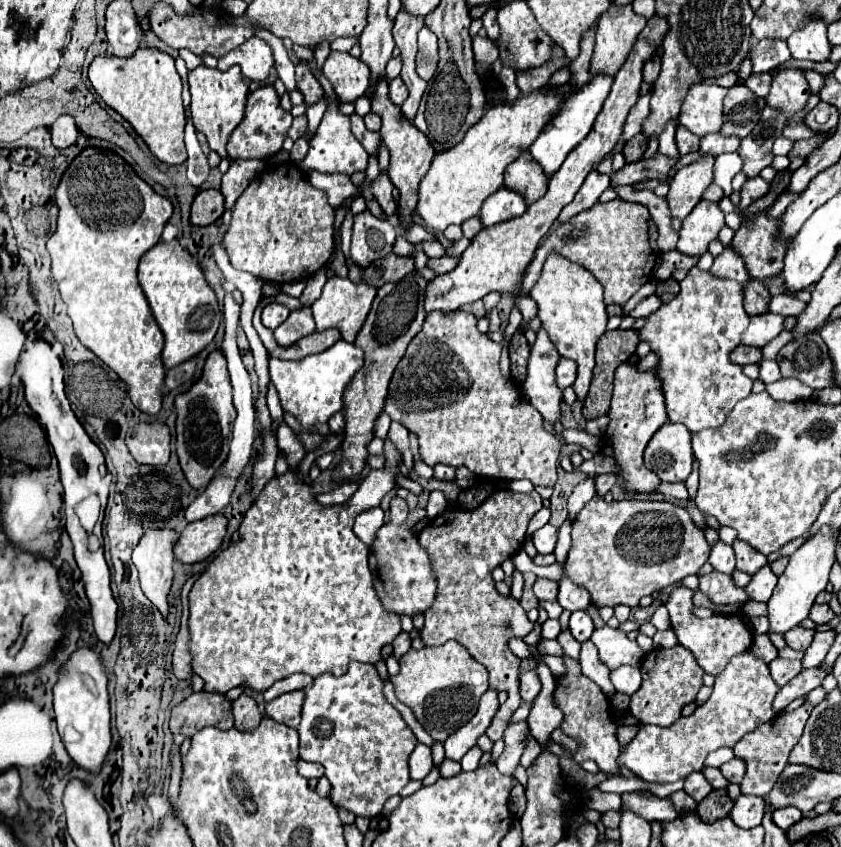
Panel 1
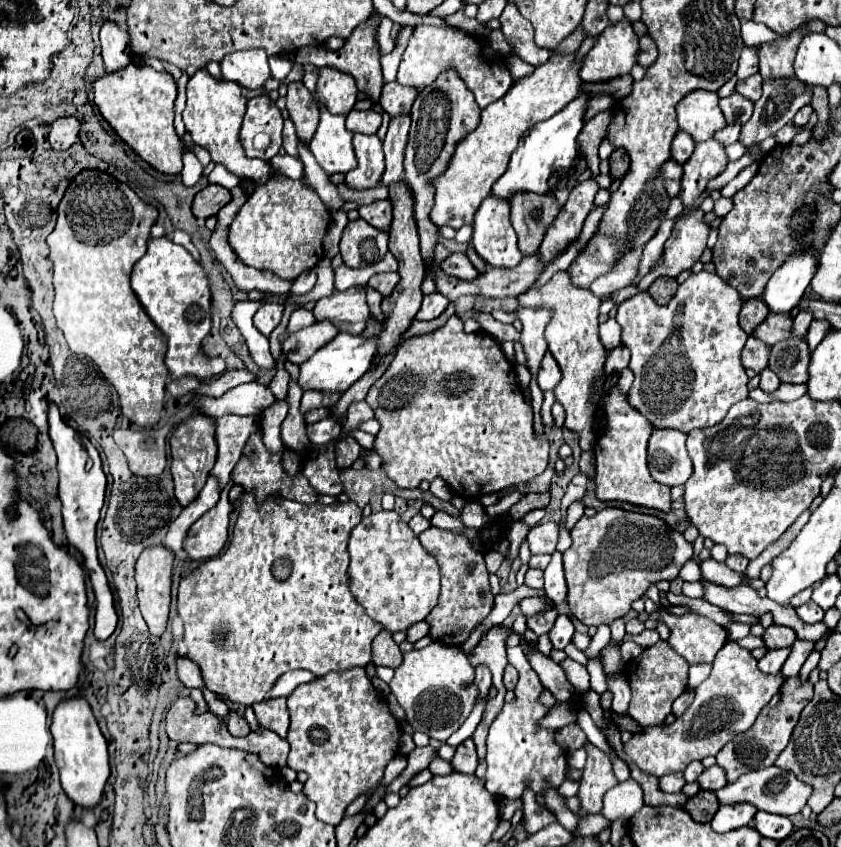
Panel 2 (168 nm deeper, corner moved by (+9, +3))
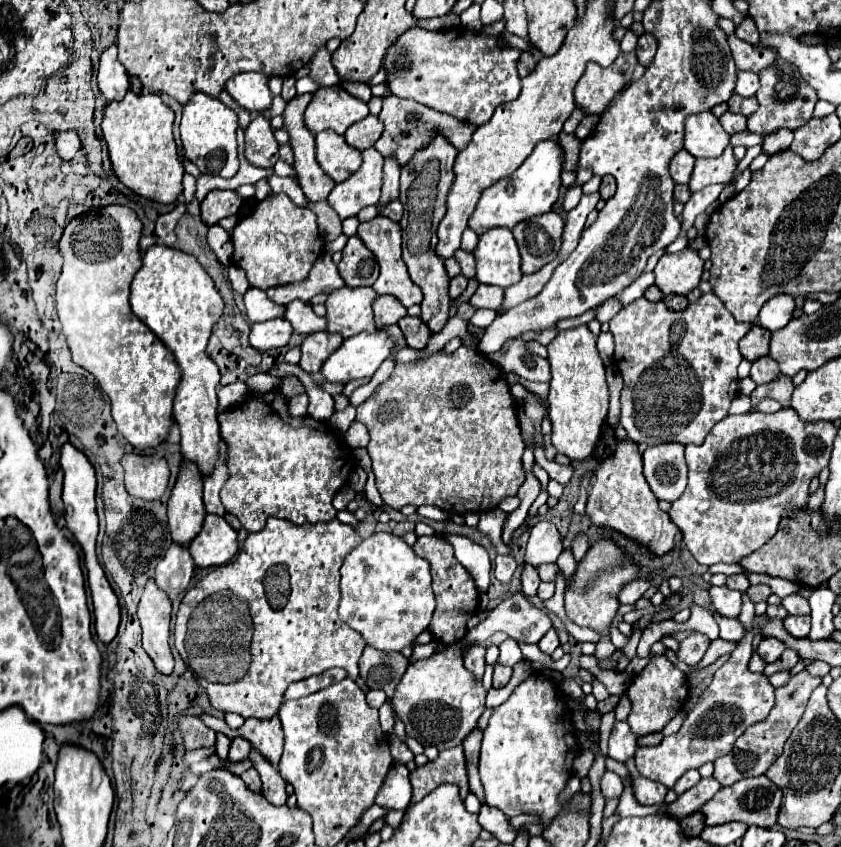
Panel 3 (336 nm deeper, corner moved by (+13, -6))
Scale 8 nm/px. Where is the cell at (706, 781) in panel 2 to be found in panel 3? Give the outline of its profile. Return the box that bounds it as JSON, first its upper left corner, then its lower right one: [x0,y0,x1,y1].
[668,778,720,818]

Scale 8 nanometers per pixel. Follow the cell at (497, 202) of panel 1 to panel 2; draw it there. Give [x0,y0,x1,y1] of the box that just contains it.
[474,195,522,267]

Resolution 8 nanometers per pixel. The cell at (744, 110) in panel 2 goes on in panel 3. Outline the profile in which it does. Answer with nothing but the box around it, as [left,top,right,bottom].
[720,112,746,134]

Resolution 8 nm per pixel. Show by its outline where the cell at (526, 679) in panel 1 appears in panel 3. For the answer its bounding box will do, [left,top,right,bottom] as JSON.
[494,666,512,688]

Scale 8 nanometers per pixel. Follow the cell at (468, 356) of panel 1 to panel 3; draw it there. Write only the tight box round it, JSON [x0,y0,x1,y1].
[356,346,526,514]

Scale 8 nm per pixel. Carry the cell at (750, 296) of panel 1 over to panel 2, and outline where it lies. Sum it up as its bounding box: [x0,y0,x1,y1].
[740,299,768,335]

